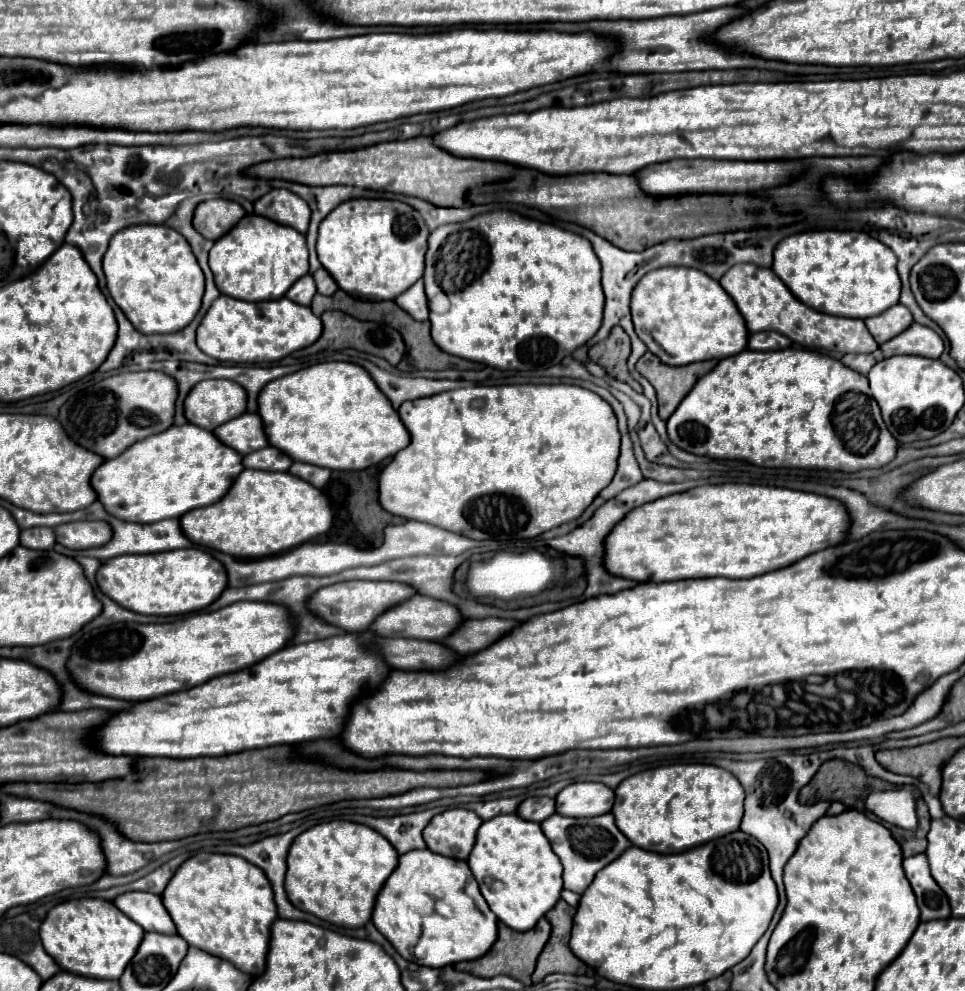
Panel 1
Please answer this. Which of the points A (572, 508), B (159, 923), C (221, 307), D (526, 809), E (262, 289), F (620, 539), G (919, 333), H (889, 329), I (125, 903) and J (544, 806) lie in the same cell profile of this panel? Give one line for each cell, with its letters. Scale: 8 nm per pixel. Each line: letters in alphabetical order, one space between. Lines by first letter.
A
B I
C
D J
E
F
G
H

